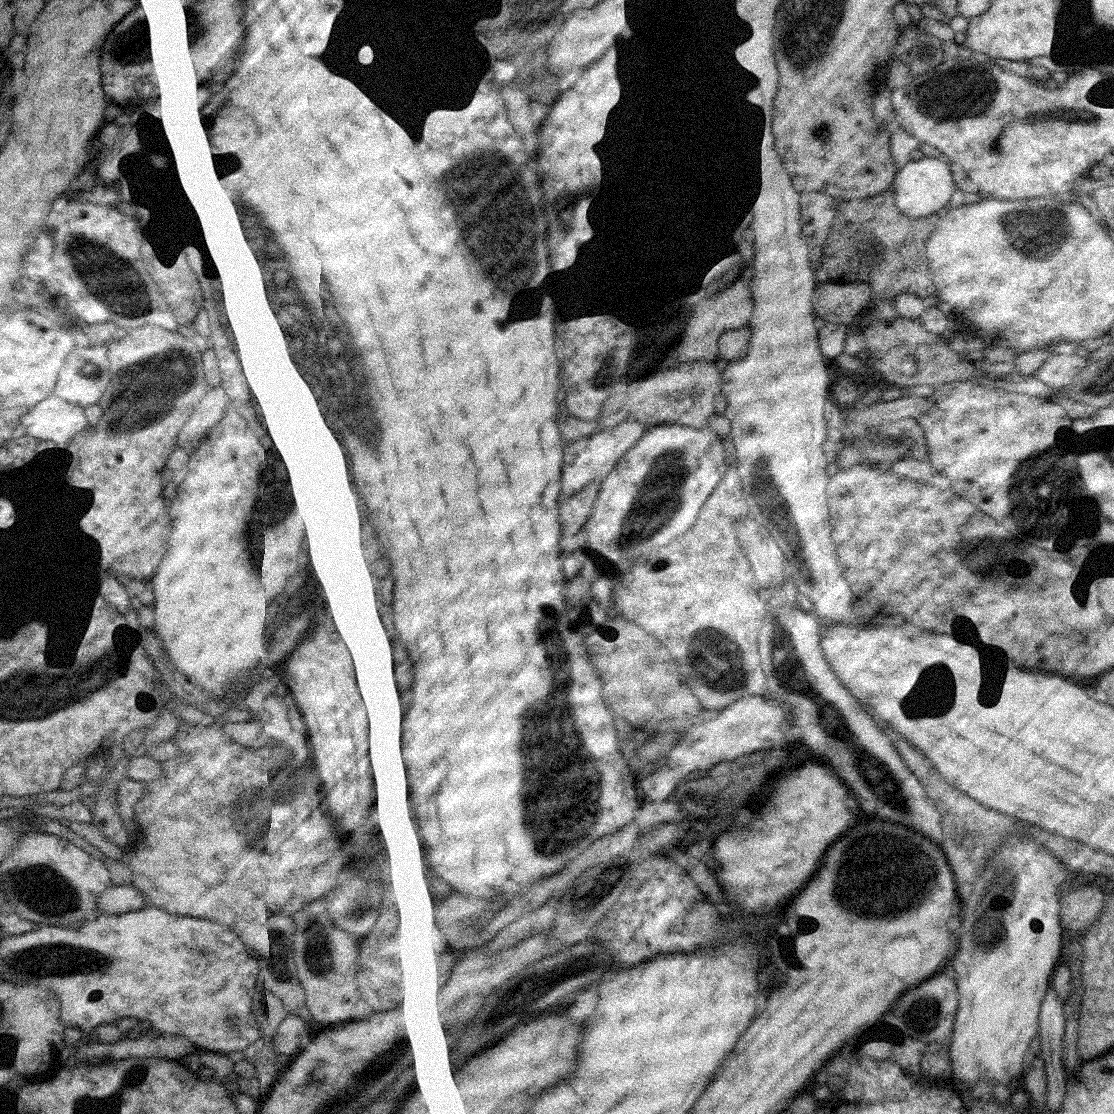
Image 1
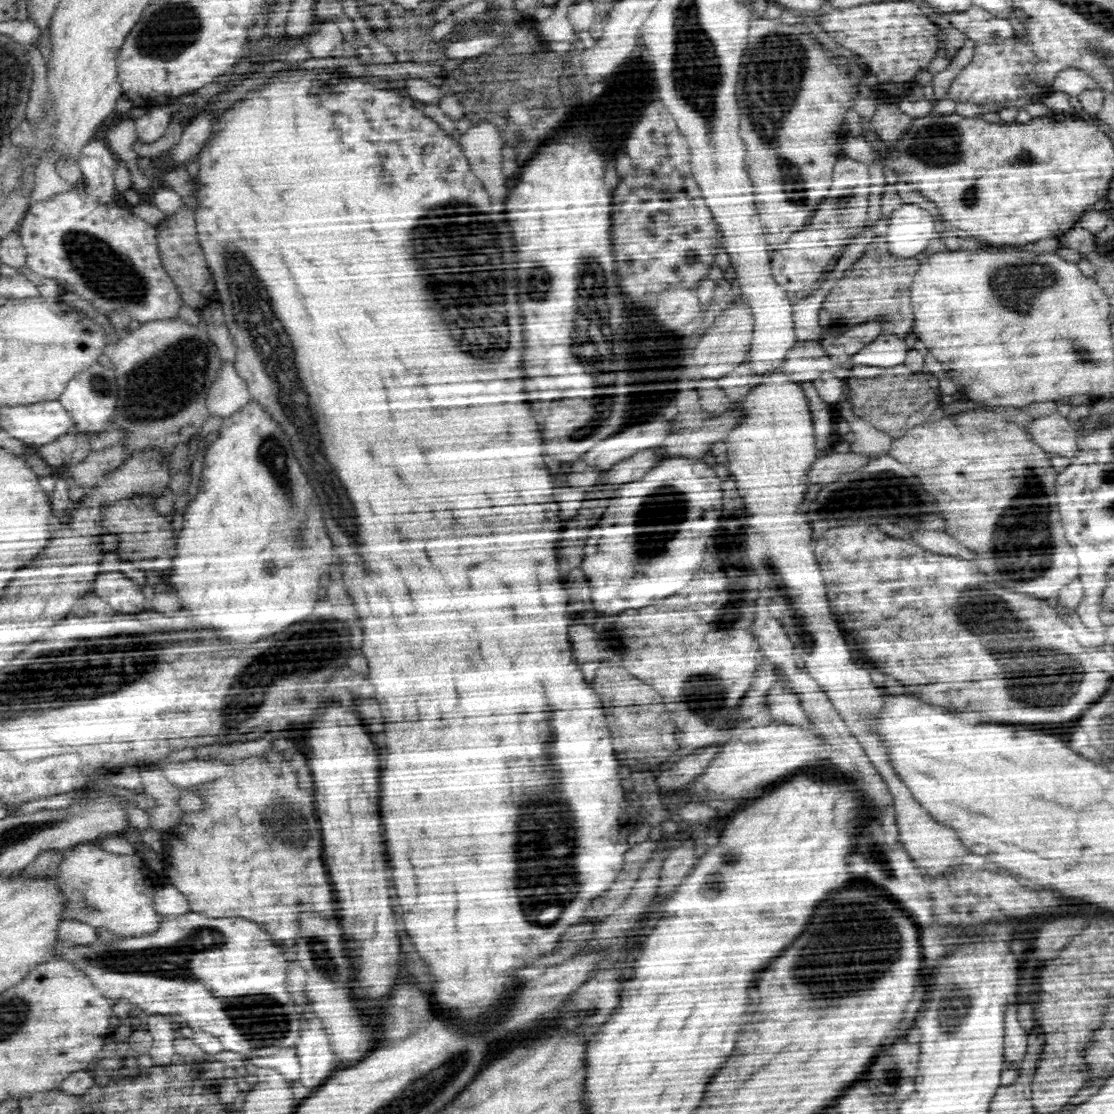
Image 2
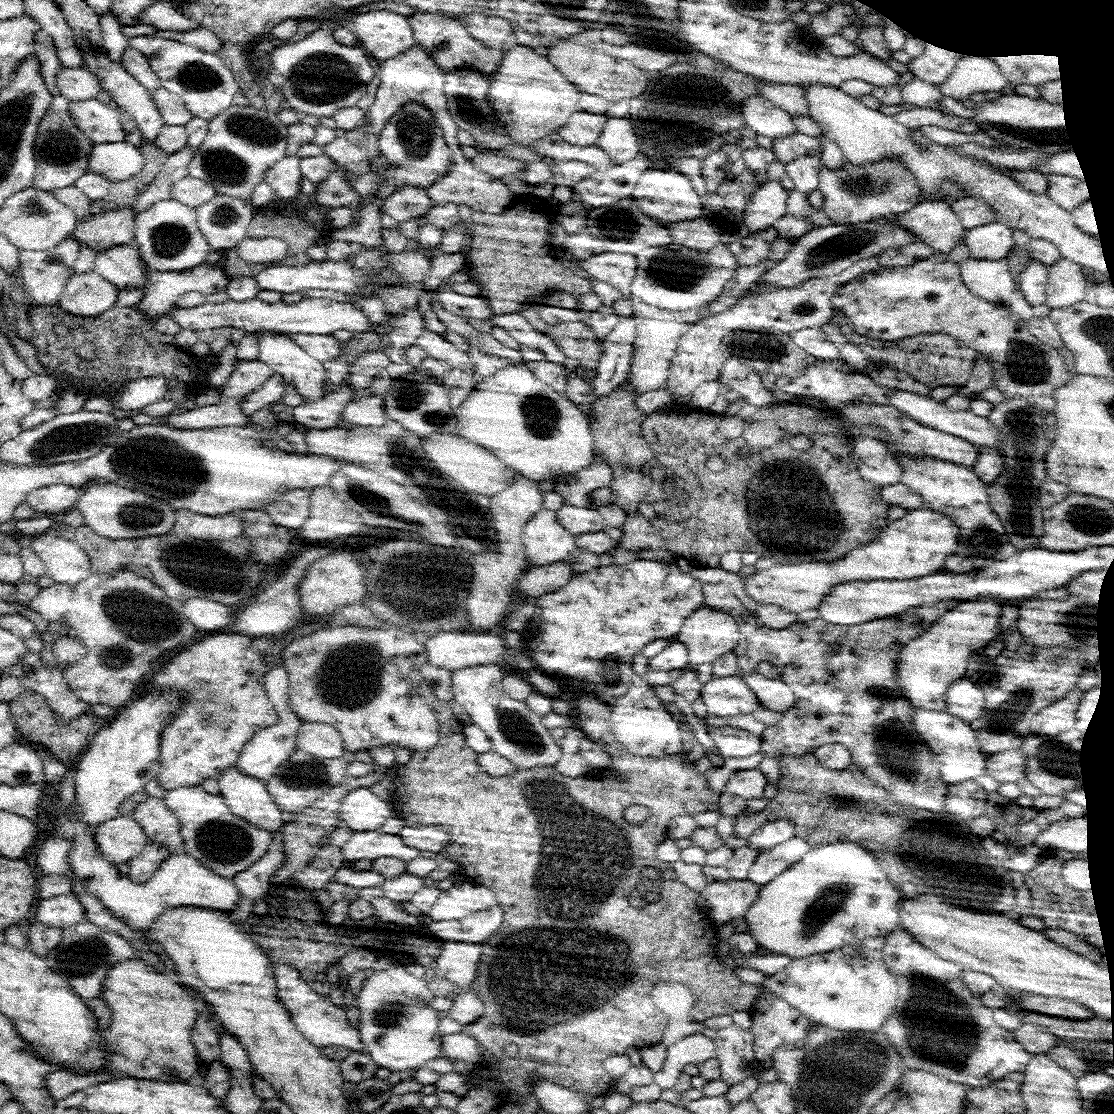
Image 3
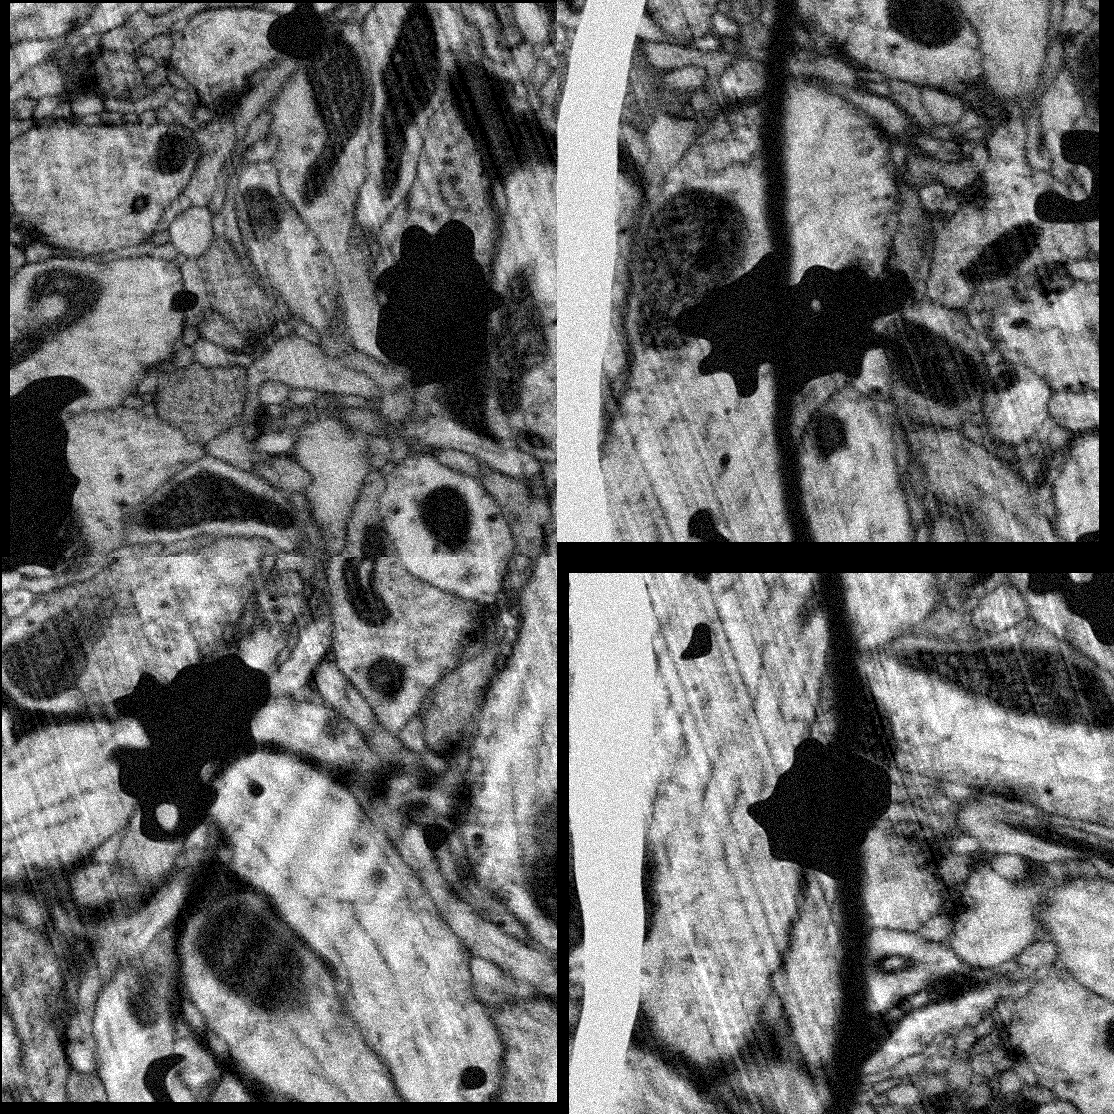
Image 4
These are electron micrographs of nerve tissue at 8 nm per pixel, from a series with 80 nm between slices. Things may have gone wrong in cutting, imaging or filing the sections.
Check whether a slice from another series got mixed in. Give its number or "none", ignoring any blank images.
3

